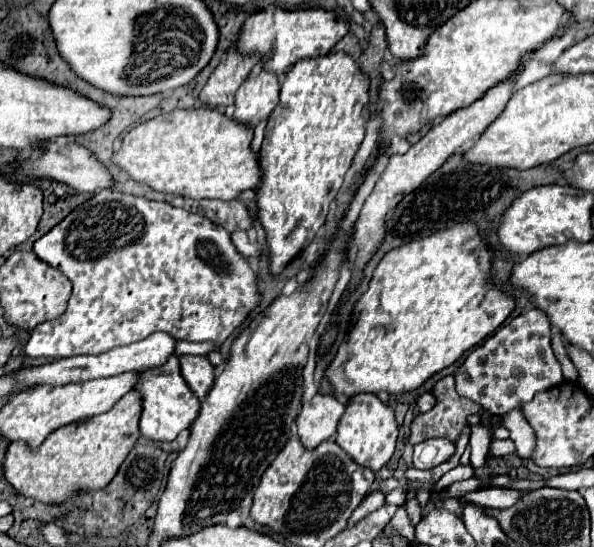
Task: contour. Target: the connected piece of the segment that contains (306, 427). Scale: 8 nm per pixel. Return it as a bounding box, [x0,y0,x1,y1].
[297,392,345,448]

